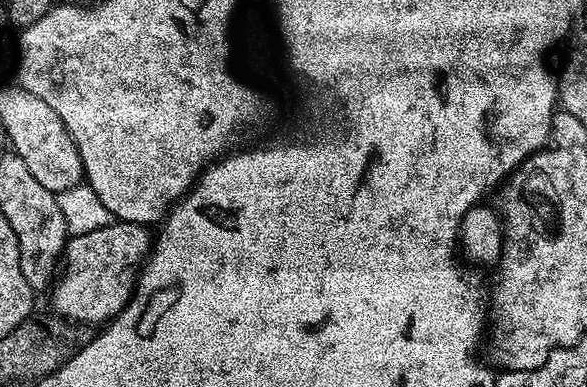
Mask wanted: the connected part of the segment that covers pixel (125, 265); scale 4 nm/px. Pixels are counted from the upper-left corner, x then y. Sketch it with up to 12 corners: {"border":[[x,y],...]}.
{"border":[[126,220],[71,235],[53,311],[91,326],[117,316],[152,251]]}

